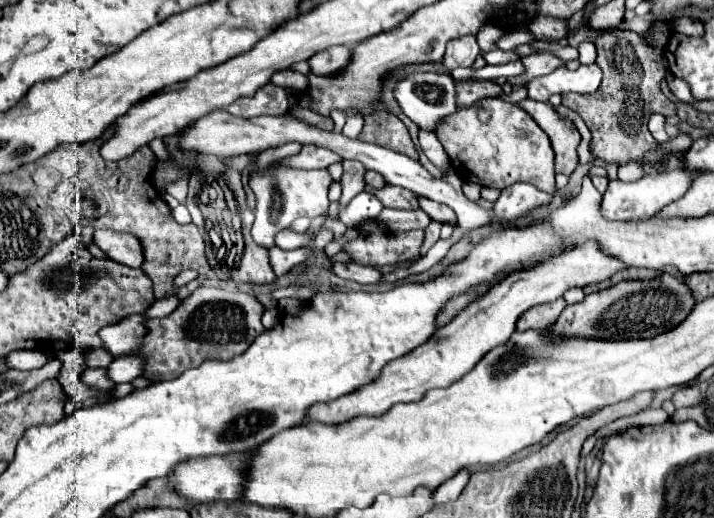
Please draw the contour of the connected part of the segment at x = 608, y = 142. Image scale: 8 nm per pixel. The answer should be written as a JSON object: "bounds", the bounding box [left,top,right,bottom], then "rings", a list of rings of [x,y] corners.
{"bounds":[563,31,675,173],"rings":[[[629,31],[629,39],[625,33],[619,33],[619,45],[615,45],[615,33],[599,33],[595,39],[597,59],[595,63],[603,71],[603,83],[595,93],[579,95],[579,93],[563,93],[563,105],[581,115],[585,125],[593,135],[591,149],[599,161],[613,165],[639,163],[645,173],[657,173],[667,163],[667,153],[661,145],[651,137],[647,129],[647,121],[653,113],[675,115],[675,105],[661,93],[661,79],[665,77],[665,57],[659,49],[647,49],[641,37]]]}

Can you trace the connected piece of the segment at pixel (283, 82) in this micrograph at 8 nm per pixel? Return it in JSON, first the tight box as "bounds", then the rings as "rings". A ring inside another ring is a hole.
{"bounds":[271,69,309,91],"rings":[[[285,69],[285,71],[277,71],[277,73],[273,73],[271,83],[279,85],[279,87],[293,87],[293,89],[303,91],[303,89],[309,85],[309,77]]]}

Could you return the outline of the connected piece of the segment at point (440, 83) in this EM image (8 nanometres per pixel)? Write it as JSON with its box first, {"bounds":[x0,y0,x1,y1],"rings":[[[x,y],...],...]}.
{"bounds":[393,71,457,131],"rings":[[[411,71],[405,73],[403,77],[397,79],[393,95],[401,107],[401,111],[421,129],[435,131],[435,125],[439,119],[451,115],[457,105],[455,105],[455,83],[451,75],[445,73],[423,73],[423,71]]]}

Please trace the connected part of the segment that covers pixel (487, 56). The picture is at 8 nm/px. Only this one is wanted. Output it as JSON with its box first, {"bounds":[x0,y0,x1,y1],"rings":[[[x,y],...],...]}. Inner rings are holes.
{"bounds":[481,49,519,65],"rings":[[[495,49],[495,51],[483,51],[481,55],[483,55],[483,59],[485,59],[487,65],[503,65],[503,63],[507,63],[507,61],[515,61],[515,59],[519,59],[517,53],[513,53],[513,51],[501,51],[501,49]]]}

